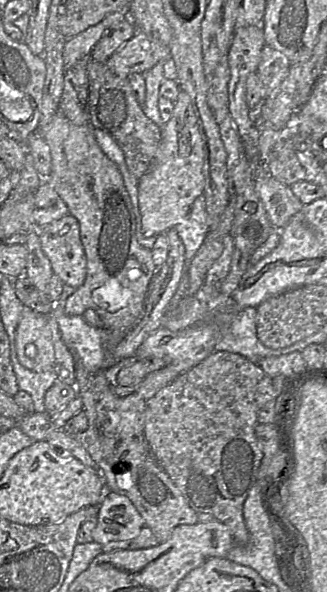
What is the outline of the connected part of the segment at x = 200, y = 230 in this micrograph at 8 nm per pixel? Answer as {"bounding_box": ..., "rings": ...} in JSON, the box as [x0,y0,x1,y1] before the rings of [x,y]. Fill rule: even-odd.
{"bounding_box":[175,197,210,260],"rings":[[[203,197],[193,203],[187,216],[175,228],[184,245],[185,257],[191,260],[210,230],[206,202]]]}

